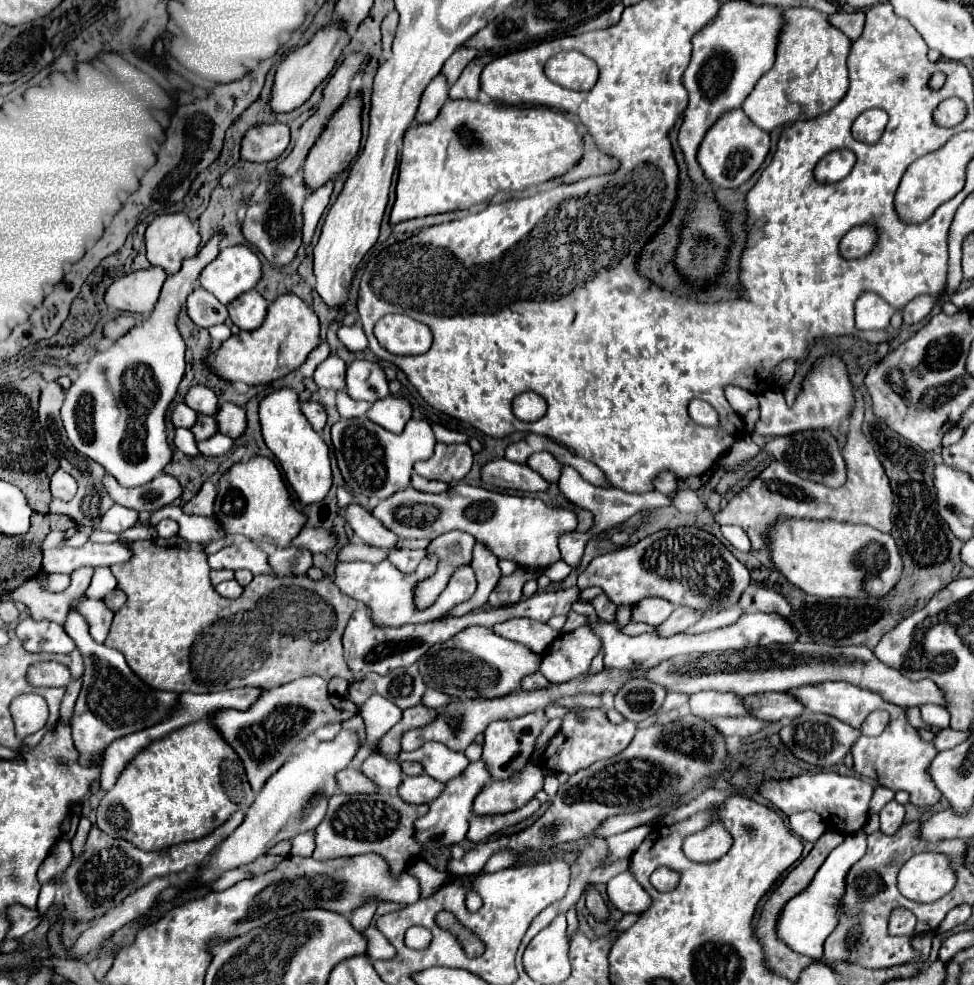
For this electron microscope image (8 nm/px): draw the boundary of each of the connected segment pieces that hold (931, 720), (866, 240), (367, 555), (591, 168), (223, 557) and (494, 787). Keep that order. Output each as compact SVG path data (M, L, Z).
M924 704L924 706L920 706L920 714L922 714L922 720L924 720L928 726L948 728L950 714L948 714L946 708L940 708L938 704Z
M860 224L852 228L840 242L840 254L846 259L860 258L872 252L876 246L878 232L874 224Z
M402 540L396 542L394 548L374 548L374 546L368 546L368 544L354 544L350 542L348 546L342 546L336 554L338 562L348 562L348 560L366 560L366 562L380 562L384 560L392 550L398 550L402 548Z
M586 138L586 142L584 142L584 156L582 156L580 164L576 164L576 168L570 168L564 176L554 178L554 182L558 182L558 184L566 182L568 184L568 182L574 182L574 180L580 180L580 178L586 178L586 176L608 174L608 172L614 172L614 170L618 170L618 160L598 152L594 148L592 140Z
M240 540L234 546L222 548L216 554L208 556L210 568L228 570L250 570L252 574L272 574L268 564L268 554L250 540Z
M528 760L526 768L508 780L490 780L474 800L476 814L506 814L524 806L542 790L542 770Z

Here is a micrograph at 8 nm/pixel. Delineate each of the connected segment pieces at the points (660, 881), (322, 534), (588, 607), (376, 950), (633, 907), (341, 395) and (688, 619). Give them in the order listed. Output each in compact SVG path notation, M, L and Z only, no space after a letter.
M658 868L658 870L650 876L650 882L652 882L652 886L654 886L656 890L668 892L668 890L676 888L676 884L678 884L678 874L672 872L672 870L668 870L668 868Z
M302 528L292 544L298 548L308 548L312 554L324 554L338 544L338 536L326 528Z
M577 602L573 605L572 610L578 614L587 616L590 622L600 622L599 617L591 604Z
M370 924L370 928L364 930L362 934L364 934L364 938L368 940L368 950L366 950L366 954L370 956L372 962L374 962L374 960L384 960L384 958L394 958L394 954L396 954L394 946L378 932L376 926Z
M622 872L608 882L608 898L624 914L640 914L650 906L650 896L630 872Z
M338 392L336 394L336 406L338 406L338 412L344 418L360 418L360 416L366 416L368 408L372 408L372 404L368 404L368 402L356 402L356 400L352 400L346 392Z
M678 606L670 618L658 626L658 634L660 636L672 636L672 634L678 634L678 632L684 632L688 626L696 624L698 620L702 618L702 612L692 612L692 608L684 608L684 606Z

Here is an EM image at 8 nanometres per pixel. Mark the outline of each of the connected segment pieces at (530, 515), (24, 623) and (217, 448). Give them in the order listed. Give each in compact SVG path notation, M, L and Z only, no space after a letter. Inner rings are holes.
M470 484L452 486L442 494L426 494L410 486L382 500L372 510L372 516L400 538L436 538L450 530L468 532L478 542L486 544L498 558L514 560L524 568L548 568L558 562L560 536L574 532L577 526L576 514L570 508L558 506L558 510L554 510L540 498L510 496Z
M26 616L16 626L16 636L24 642L24 648L28 652L68 654L76 648L64 628L50 620L32 620Z
M216 432L216 436L210 436L208 440L198 442L198 448L200 448L200 454L202 456L222 456L222 454L230 452L232 438Z

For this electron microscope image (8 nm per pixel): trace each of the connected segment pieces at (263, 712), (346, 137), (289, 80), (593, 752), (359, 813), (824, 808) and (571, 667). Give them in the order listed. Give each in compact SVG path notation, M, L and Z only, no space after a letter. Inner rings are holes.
M302 676L300 680L276 686L260 694L260 700L256 700L246 712L218 712L216 726L220 728L226 742L242 758L250 786L254 792L258 792L266 780L292 756L298 742L308 738L308 734L312 734L316 728L328 722L342 722L354 714L358 714L358 706L350 700L328 694L326 680L322 676Z
M358 96L348 98L342 108L338 108L338 112L332 116L332 120L328 122L326 130L322 132L322 136L318 138L316 146L310 150L308 160L304 162L302 168L302 180L304 186L308 188L308 192L318 190L320 186L324 186L326 182L334 182L338 180L338 176L350 166L350 162L358 156L360 150L360 110L362 110L362 102Z
M332 22L326 28L322 28L320 32L316 32L316 36L306 46L290 52L284 58L284 62L278 66L278 72L274 78L274 86L272 86L272 94L270 94L272 114L286 114L286 112L300 108L312 96L316 86L328 78L328 74L336 66L336 60L338 60L342 48L348 42L350 42L348 32L340 24Z
M584 710L584 722L578 722L574 718L574 714L568 714L568 716L564 716L560 730L550 740L550 746L544 750L540 764L542 764L542 768L550 770L552 774L566 772L568 776L572 776L578 770L584 770L598 760L608 760L608 758L620 754L634 740L634 734L636 734L634 722L612 724L602 710Z
M334 794L328 800L328 812L324 820L314 830L316 850L314 860L330 860L334 856L358 856L374 852L384 856L390 874L400 876L400 872L416 860L422 852L420 842L414 836L414 822L428 812L426 804L404 804L400 796L392 794Z
M816 772L816 774L802 774L790 780L772 780L766 782L762 788L762 794L766 800L770 800L778 810L782 810L784 814L796 814L796 812L804 812L804 810L812 810L816 814L822 816L822 820L842 832L842 834L852 834L864 828L866 820L868 820L868 802L872 796L874 788L870 782L860 780L856 776L842 776L836 772Z
M588 626L560 634L548 652L540 656L540 672L550 682L568 682L588 672L590 662L600 646L600 638Z

